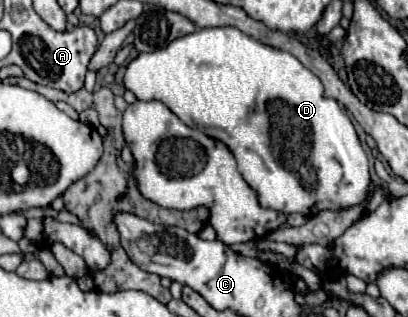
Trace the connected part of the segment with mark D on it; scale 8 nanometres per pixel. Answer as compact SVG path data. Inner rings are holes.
M210 27L210 29L198 29L192 35L184 35L180 39L174 39L170 45L166 45L164 49L156 49L150 53L138 53L136 59L132 59L126 67L124 73L124 87L128 91L132 91L136 95L136 99L140 101L162 101L172 113L176 113L188 127L198 129L202 133L206 133L212 139L222 141L232 155L238 161L238 171L242 173L244 181L256 191L258 203L266 209L276 209L282 213L302 213L306 217L320 213L324 209L340 209L340 207L350 207L350 205L358 205L368 189L370 183L370 173L368 173L368 157L360 145L360 139L356 135L356 129L352 125L352 121L348 119L348 115L344 113L344 109L340 109L340 105L334 99L328 99L324 95L324 87L322 81L310 71L306 69L294 55L268 47L256 39L252 39L250 35L244 35L240 29L236 27Z

